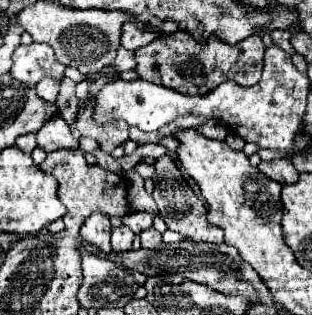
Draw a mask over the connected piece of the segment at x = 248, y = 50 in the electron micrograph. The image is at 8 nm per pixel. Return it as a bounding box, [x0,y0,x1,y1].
[133,32,265,94]

